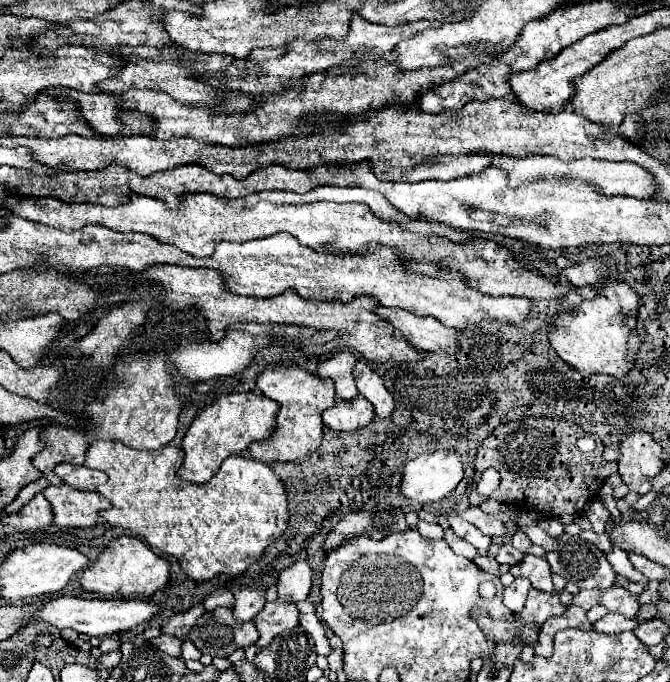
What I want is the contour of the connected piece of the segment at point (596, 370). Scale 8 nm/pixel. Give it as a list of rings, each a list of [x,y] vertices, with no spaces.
[[[526,258],[526,264],[542,270],[552,278],[566,280],[572,286],[598,286],[598,298],[586,300],[574,314],[558,314],[554,330],[550,332],[550,344],[558,352],[558,356],[578,370],[582,376],[592,374],[610,374],[616,378],[624,378],[636,364],[636,356],[640,352],[642,340],[636,332],[638,318],[638,296],[636,292],[622,282],[614,270],[610,270],[602,258],[590,258],[584,264],[570,266],[560,270],[554,264],[548,264],[540,258]]]

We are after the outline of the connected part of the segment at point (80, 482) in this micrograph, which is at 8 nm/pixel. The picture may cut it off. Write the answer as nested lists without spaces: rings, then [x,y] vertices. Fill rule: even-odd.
[[[58,464],[54,472],[76,490],[96,490],[100,484],[108,480],[108,476],[100,470],[90,470],[86,466],[74,466],[74,464]]]

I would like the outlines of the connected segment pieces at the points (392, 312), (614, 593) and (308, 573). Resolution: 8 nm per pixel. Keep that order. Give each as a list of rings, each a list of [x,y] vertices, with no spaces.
[[[384,306],[378,308],[378,314],[388,320],[394,328],[398,328],[406,336],[406,340],[416,348],[446,354],[458,352],[458,330],[442,326],[440,320],[434,320],[432,316],[416,316],[412,312]]]
[[[612,586],[608,590],[602,592],[600,596],[600,604],[606,606],[610,612],[618,612],[626,618],[634,618],[640,604],[638,604],[638,596],[632,596],[628,590]]]
[[[296,562],[286,568],[278,578],[278,600],[284,602],[302,602],[308,596],[312,586],[312,568],[308,562]]]

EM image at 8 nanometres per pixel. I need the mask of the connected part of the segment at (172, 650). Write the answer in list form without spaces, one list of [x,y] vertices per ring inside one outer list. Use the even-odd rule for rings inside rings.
[[[160,636],[160,638],[156,638],[156,646],[158,646],[160,650],[164,650],[166,654],[170,654],[170,656],[180,656],[182,640],[172,638],[172,636]]]

